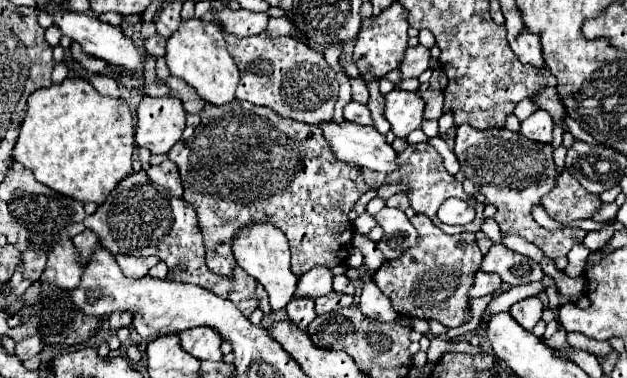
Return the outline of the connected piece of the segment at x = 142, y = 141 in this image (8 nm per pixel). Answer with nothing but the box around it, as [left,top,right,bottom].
[136,96,186,154]

